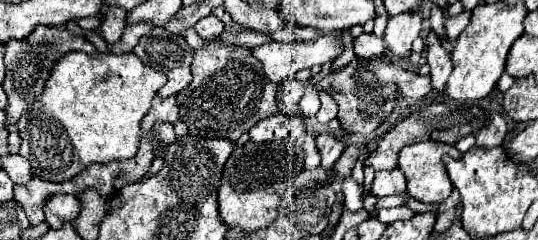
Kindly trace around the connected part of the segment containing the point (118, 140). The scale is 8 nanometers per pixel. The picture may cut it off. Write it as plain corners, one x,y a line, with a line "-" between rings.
87,31
86,38
98,48
96,56
84,52
66,52
56,64
44,84
44,92
32,102
32,108
20,116
16,128
22,138
20,156
24,156
32,172
44,180
68,180
92,162
126,160
136,154
140,140
140,120
150,110
150,100
166,84
166,76
142,64
136,54
110,54
106,42
94,31

